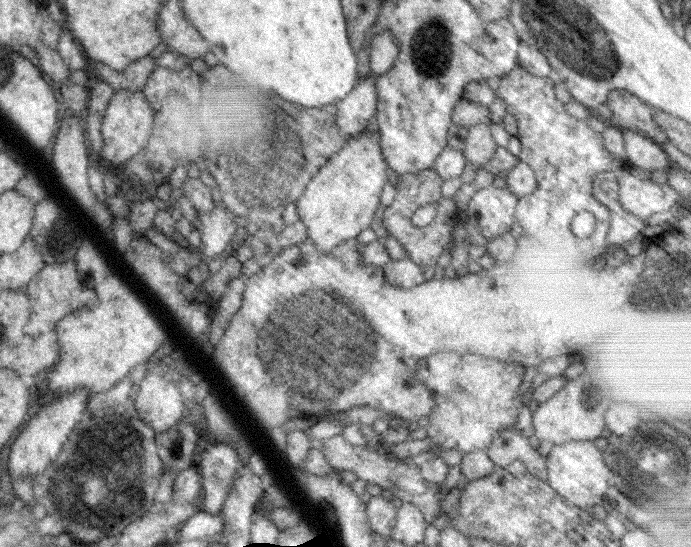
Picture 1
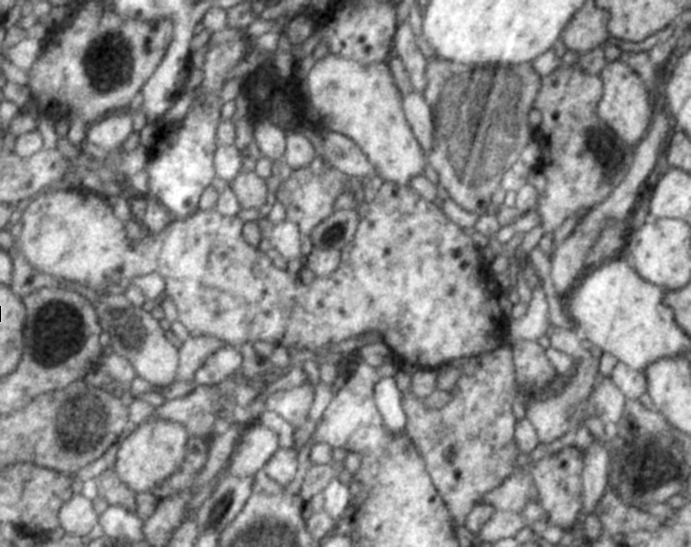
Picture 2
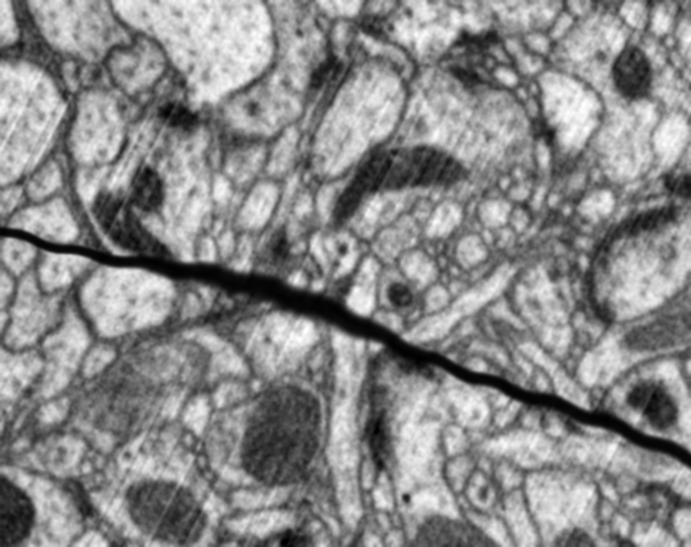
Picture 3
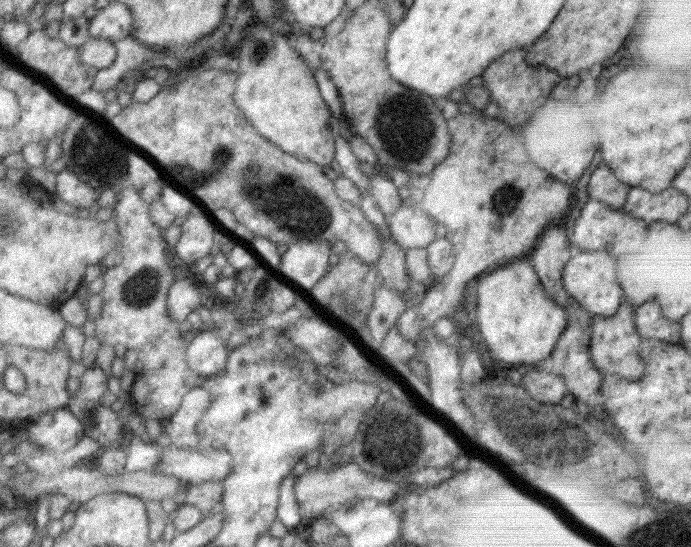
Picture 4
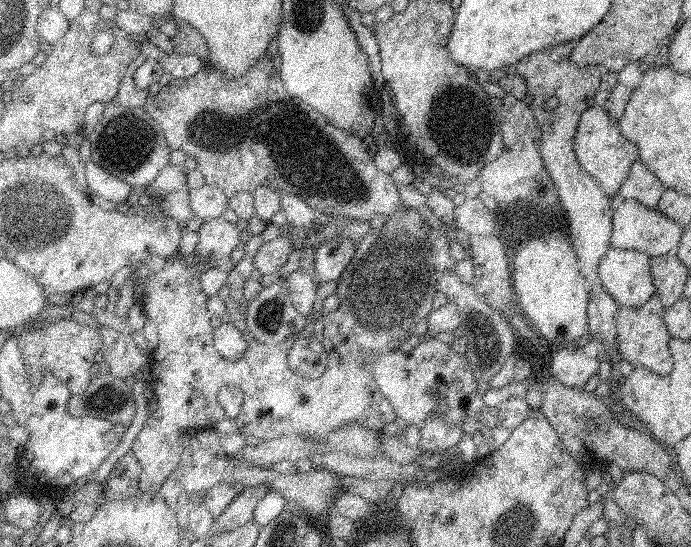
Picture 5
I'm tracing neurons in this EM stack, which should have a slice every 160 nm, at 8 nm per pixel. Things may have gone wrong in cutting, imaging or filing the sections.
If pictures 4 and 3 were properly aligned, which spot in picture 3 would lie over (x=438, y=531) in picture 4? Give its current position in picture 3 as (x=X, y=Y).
(x=232, y=530)

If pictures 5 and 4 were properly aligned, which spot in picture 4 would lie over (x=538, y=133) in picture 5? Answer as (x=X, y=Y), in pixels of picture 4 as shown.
(x=499, y=141)

